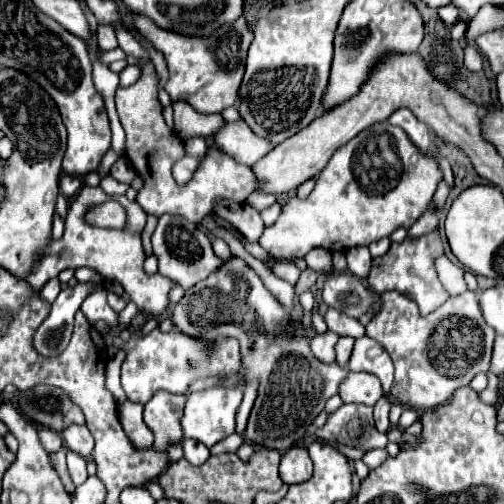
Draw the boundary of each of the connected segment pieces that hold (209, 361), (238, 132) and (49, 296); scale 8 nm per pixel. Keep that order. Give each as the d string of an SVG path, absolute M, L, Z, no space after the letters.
M153 329L147 337L137 337L137 335L139 333L133 331L131 341L125 343L123 349L127 349L127 357L121 365L121 385L127 393L127 399L135 403L145 405L151 399L151 395L159 389L169 393L187 393L189 385L197 379L203 379L209 375L227 379L235 375L237 369L241 367L239 343L235 339L227 339L217 345L205 347L199 341L179 331L161 333L159 329Z
M245 121L227 123L215 135L215 143L237 163L243 163L249 167L253 167L255 161L259 161L261 157L265 157L267 151L273 149L273 145L269 141L265 141L263 137L257 137Z
M53 277L53 281L47 281L47 283L43 285L43 289L41 289L41 297L43 297L43 299L47 299L49 303L53 303L53 301L55 301L55 297L59 295L59 291L61 291L59 279L57 279L57 277Z

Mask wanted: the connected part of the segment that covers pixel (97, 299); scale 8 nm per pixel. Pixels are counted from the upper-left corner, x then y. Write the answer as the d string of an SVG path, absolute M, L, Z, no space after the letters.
M107 290L95 291L91 293L85 303L81 305L83 315L89 319L89 323L95 323L97 319L105 319L111 327L117 323L117 313L113 313L113 309L107 303Z

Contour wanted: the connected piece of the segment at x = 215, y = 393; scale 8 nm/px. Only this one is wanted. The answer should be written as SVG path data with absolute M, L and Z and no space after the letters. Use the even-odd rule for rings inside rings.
M243 385L213 387L213 389L205 389L201 393L191 393L187 397L185 413L181 417L183 435L201 441L207 447L213 447L217 441L235 433L235 413L241 403L241 397L243 397Z

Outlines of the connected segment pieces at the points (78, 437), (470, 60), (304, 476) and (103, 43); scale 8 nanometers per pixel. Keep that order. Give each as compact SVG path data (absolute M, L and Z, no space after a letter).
M71 425L69 429L63 431L63 441L67 449L79 453L81 457L89 457L93 451L93 435L85 425Z
M475 47L465 49L465 67L469 71L481 71L483 69L483 57L479 55L479 51Z
M291 447L289 451L283 453L281 465L279 465L279 477L283 483L293 485L293 483L303 483L311 477L313 473L313 463L303 447Z
M99 25L97 27L97 43L99 43L99 49L103 49L103 51L115 49L117 47L115 31L109 29L109 25Z

